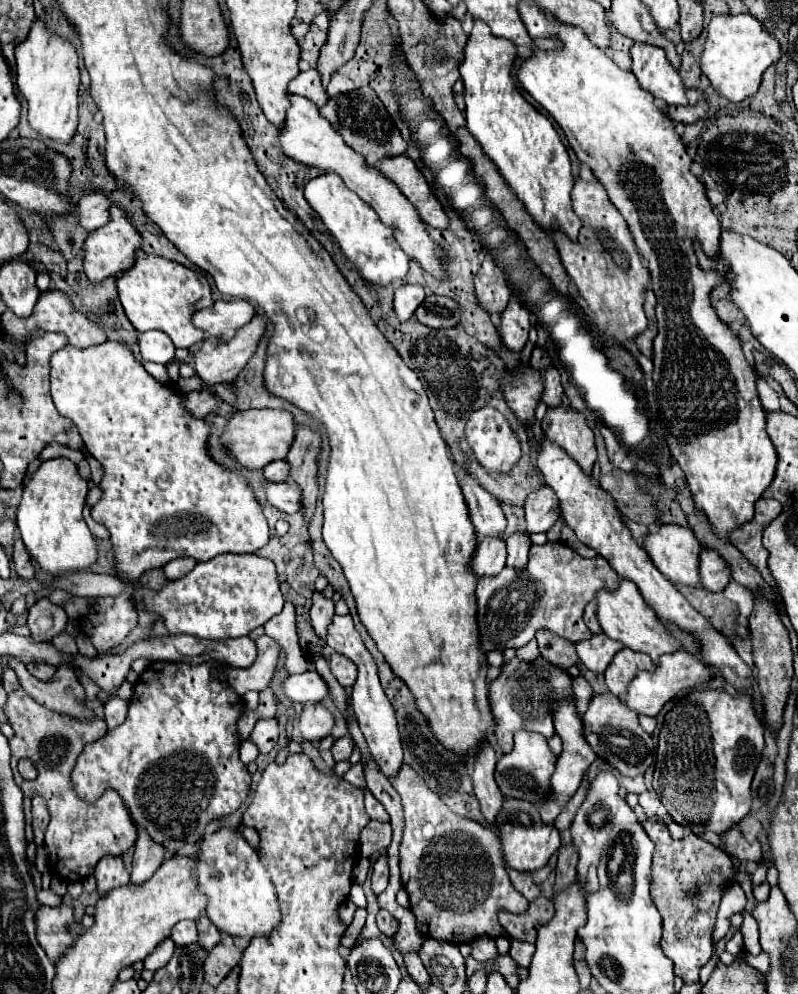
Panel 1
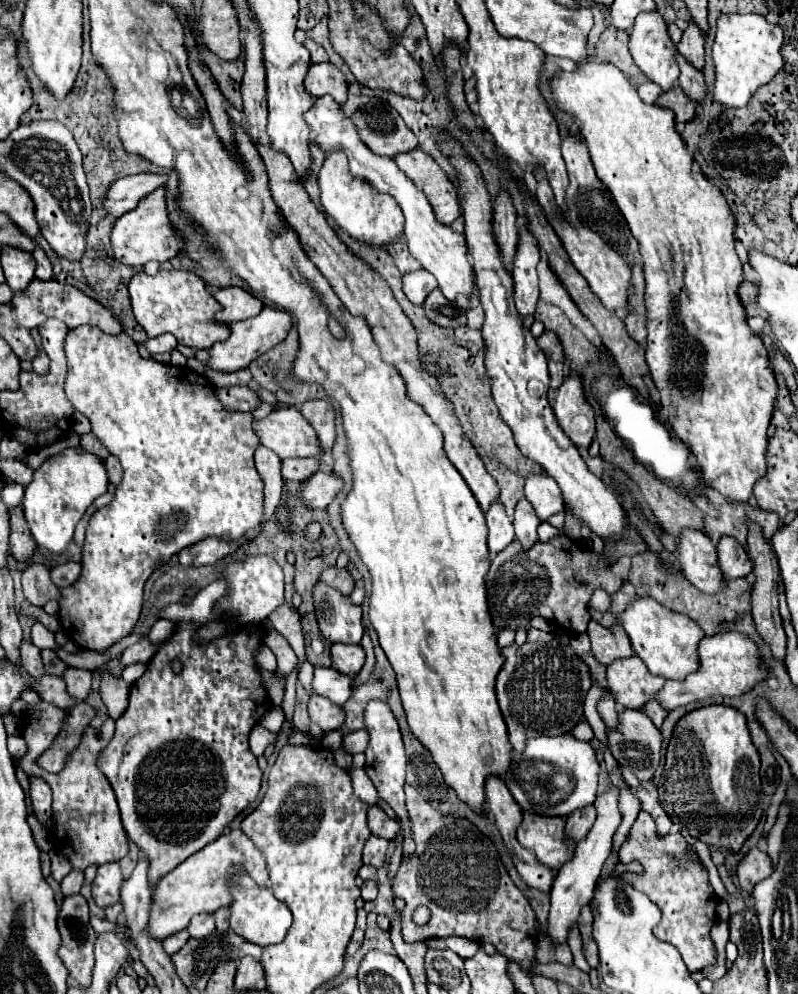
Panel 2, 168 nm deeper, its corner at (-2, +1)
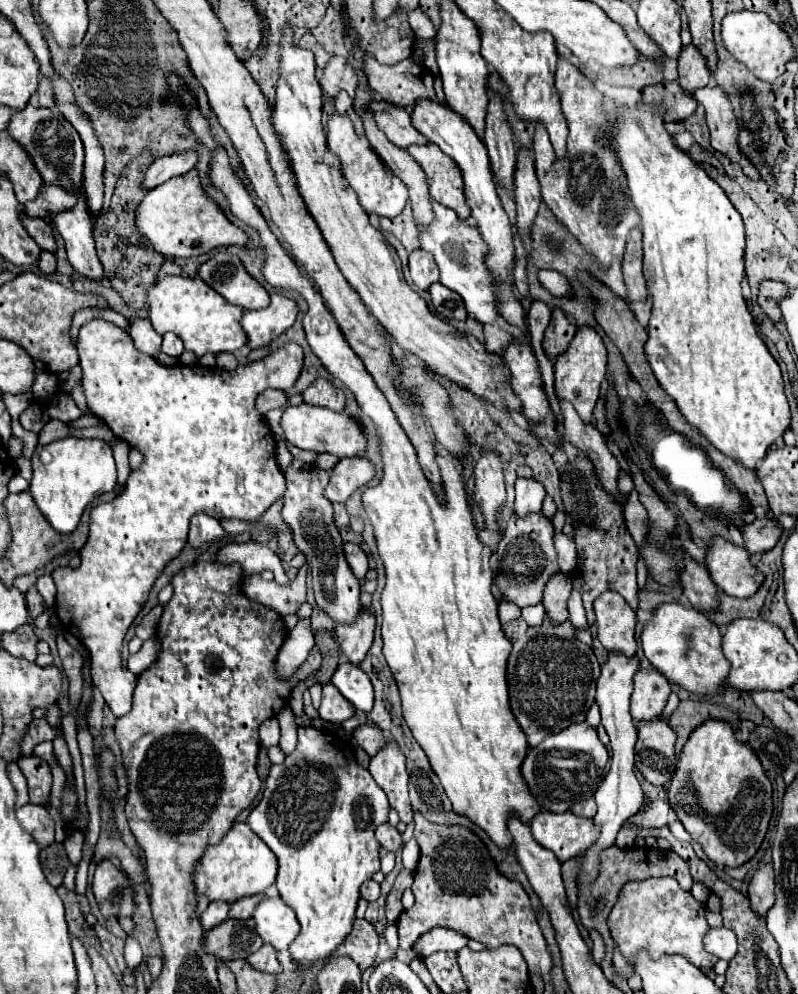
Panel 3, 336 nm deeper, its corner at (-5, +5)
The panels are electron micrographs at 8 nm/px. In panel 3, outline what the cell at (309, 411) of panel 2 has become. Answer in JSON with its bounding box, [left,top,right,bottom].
[303,378,345,412]

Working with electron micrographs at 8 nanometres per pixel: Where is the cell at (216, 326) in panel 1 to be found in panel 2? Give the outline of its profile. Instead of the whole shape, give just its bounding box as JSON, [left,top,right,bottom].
[214,288,262,324]

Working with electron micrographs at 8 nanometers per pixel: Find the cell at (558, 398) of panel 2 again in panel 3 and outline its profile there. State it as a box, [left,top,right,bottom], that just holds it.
[555,326,607,422]

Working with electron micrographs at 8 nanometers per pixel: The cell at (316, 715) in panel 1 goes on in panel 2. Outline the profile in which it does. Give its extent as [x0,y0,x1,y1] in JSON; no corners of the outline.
[308,696,344,732]

